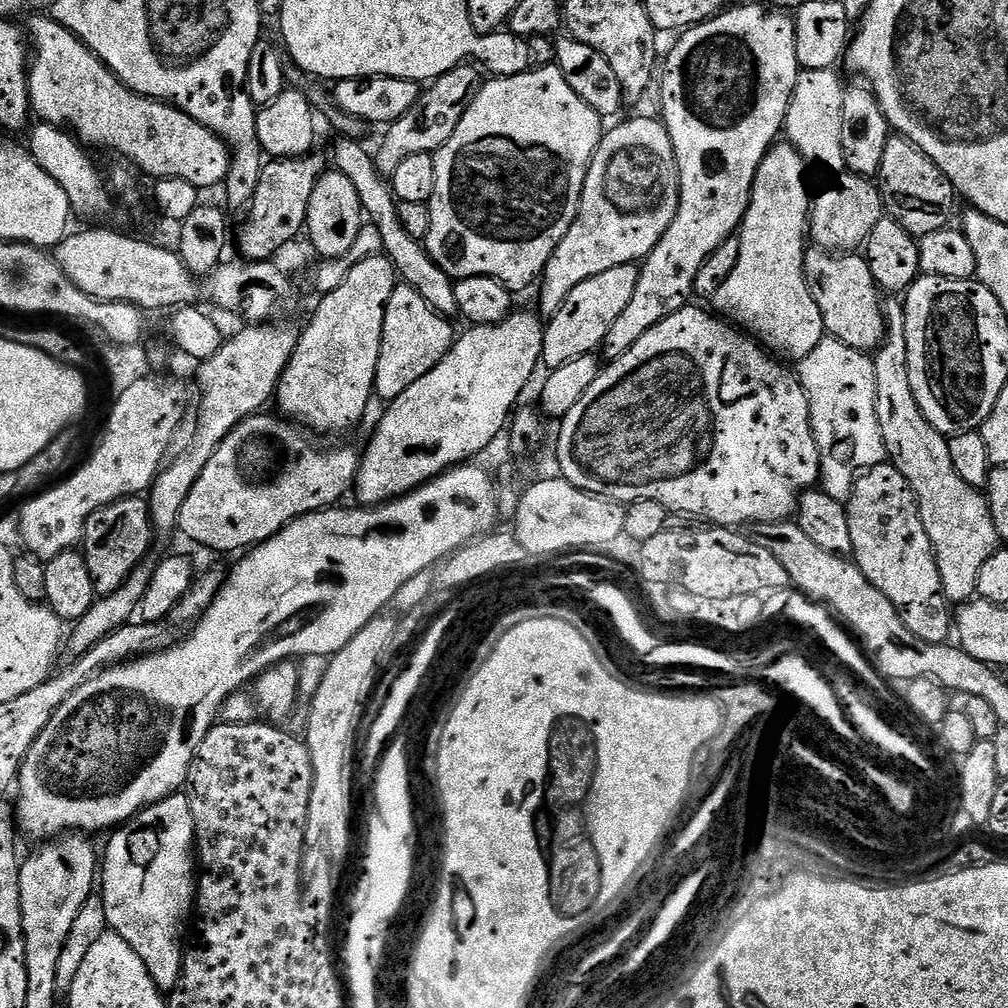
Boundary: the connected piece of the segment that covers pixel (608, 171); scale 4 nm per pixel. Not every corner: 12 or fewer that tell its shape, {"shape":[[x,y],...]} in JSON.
{"shape":[[659,119],[601,135],[538,281],[541,317],[643,262],[678,214]]}

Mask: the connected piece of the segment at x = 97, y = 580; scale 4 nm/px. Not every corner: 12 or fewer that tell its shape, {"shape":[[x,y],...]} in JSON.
{"shape":[[144,498],[116,500],[84,527],[82,551],[97,597],[149,559]]}

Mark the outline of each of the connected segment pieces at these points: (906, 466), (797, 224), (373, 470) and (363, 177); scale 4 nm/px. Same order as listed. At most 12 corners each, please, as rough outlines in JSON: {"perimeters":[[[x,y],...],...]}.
{"perimeters":[[[903,303],[872,365],[887,459],[914,490],[944,596],[1002,541],[910,390]],[[769,148],[711,307],[769,353],[826,336],[804,157]],[[535,311],[477,324],[398,398],[354,496],[386,504],[509,427],[542,364]],[[356,138],[335,171],[358,190],[396,275],[434,311],[457,315],[456,285],[402,226],[398,201]]]}

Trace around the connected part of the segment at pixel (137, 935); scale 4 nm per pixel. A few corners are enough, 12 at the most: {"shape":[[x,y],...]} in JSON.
{"shape":[[187,795],[102,852],[108,927],[161,993],[184,970],[198,896]]}

